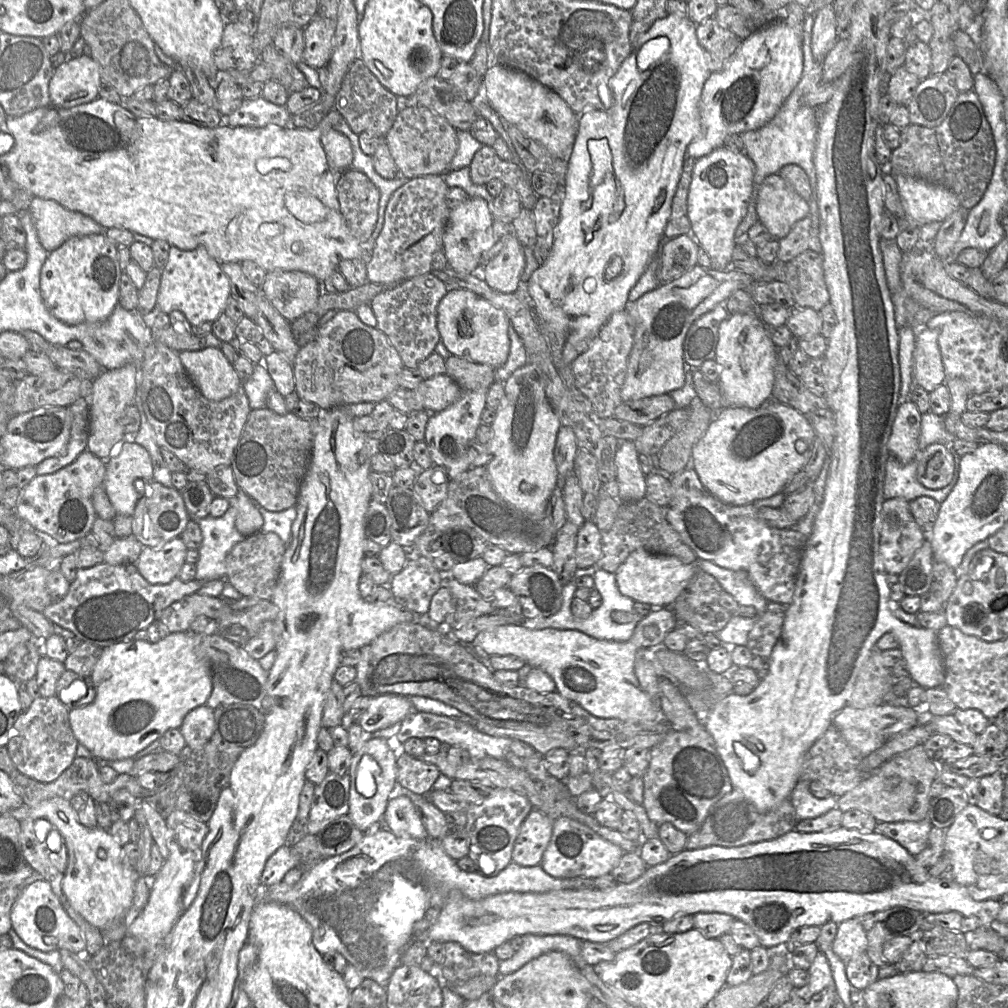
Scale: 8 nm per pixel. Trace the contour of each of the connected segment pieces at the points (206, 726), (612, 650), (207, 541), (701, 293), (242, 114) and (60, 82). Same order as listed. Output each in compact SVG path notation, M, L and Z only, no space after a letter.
M202 705L194 708L185 716L179 729L188 746L201 749L212 737L214 727L214 709Z
M519 624L498 626L480 632L474 639L475 656L486 660L490 656L516 656L547 673L555 682L556 691L563 697L579 704L586 711L599 718L618 719L629 723L662 723L664 715L656 700L639 685L634 670L636 648L630 640L616 642L600 640L577 630L530 629Z
M230 505L222 516L208 515L193 519L199 524L203 536L196 563L196 581L204 584L206 581L226 578L227 555L244 538L235 527L236 515L236 506Z
M695 265L676 279L642 295L626 309L634 323L634 342L628 358L622 401L670 393L685 383L683 343L693 322L725 303L736 290L747 290L757 280L740 270L708 269Z
M257 97L244 98L242 104L226 118L225 123L230 127L263 128L276 125L281 128L289 126L291 115L285 106L278 106Z
M91 56L67 60L54 69L49 82L51 105L68 109L92 102L101 84L100 67Z

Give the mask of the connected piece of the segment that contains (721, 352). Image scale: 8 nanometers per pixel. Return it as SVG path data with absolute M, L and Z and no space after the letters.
M735 313L721 322L718 335L714 359L719 366L725 408L758 408L768 403L772 398L776 363L776 347L771 340L769 327L759 317Z

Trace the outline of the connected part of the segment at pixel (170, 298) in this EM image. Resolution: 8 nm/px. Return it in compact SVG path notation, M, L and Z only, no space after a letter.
M171 246L168 262L161 271L156 308L167 314L180 311L193 326L214 322L225 312L227 301L231 297L229 279L222 270L221 263L214 259L204 246L193 250Z

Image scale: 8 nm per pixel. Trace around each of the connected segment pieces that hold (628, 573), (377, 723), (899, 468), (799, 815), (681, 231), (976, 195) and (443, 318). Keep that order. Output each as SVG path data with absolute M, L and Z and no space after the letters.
M642 549L633 551L615 572L616 582L622 595L636 602L653 607L669 607L687 586L698 568L696 564L684 564L669 555L651 554Z
M383 694L372 697L371 703L358 724L369 734L401 723L416 712L408 697L398 694Z
M890 456L886 463L886 474L884 480L884 497L886 500L892 498L904 498L908 501L918 497L930 497L942 503L955 486L958 474L944 488L935 490L924 487L916 476L916 460L908 463L900 463L895 457Z
M799 781L790 795L789 800L794 807L797 822L822 816L837 805L839 797L814 797L809 789L810 783L811 781Z
M685 157L683 169L671 204L671 214L665 231L667 238L674 238L691 233L691 223L687 216L687 201L696 160Z
M974 90L960 92L945 120L936 127L924 127L910 123L901 132L900 145L893 150L890 165L893 174L922 179L950 189L960 206L970 210L982 199L992 178L996 160L996 144L982 102Z
M466 289L449 290L437 308L437 328L440 340L450 354L469 361L501 367L509 356L510 321L503 310L492 305L485 298Z

